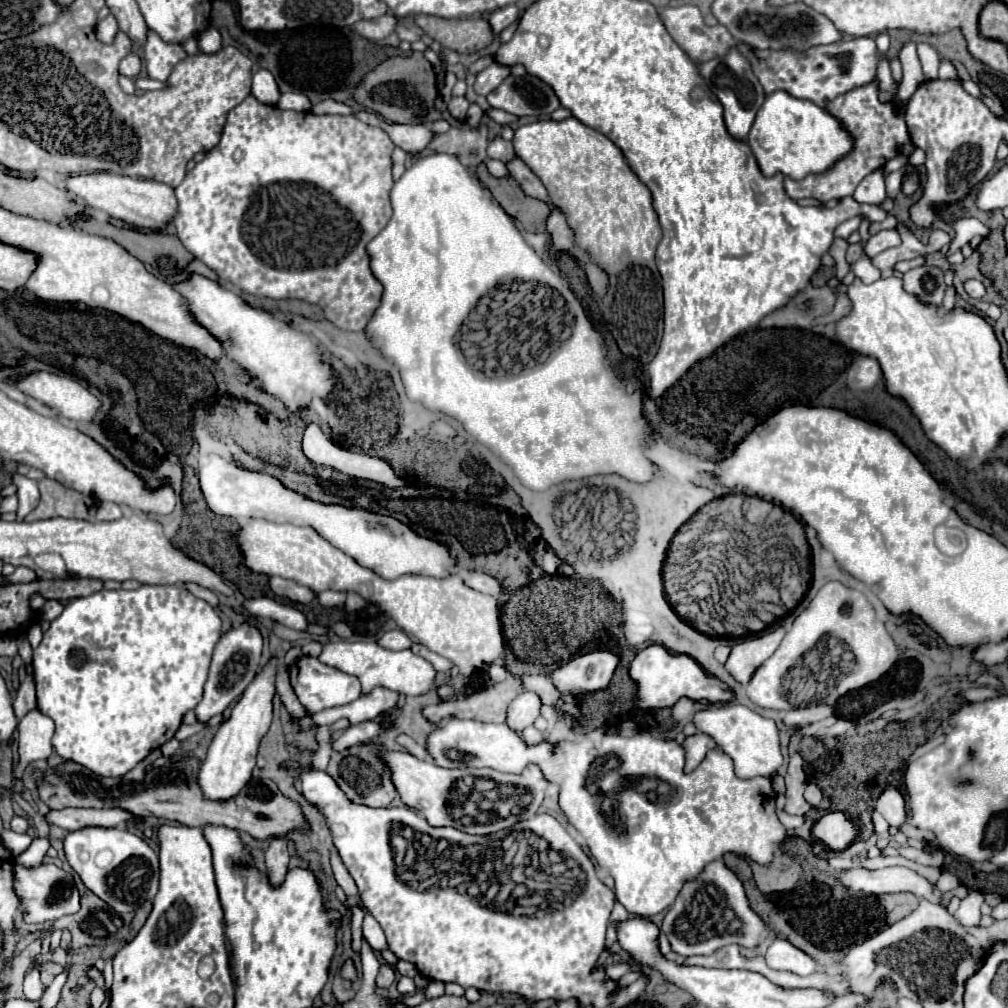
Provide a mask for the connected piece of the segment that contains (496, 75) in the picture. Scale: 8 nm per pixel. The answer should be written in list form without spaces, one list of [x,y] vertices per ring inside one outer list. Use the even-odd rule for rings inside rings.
[[[492,64],[488,66],[486,70],[482,70],[478,76],[476,76],[476,82],[474,82],[474,90],[482,96],[488,96],[492,90],[496,90],[504,78],[510,76],[510,68],[508,66],[500,66],[500,64]]]

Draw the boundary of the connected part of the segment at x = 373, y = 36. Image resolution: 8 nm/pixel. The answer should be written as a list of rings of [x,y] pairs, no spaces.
[[[384,14],[380,18],[374,18],[374,20],[361,20],[354,24],[354,30],[368,38],[368,40],[382,40],[386,36],[390,36],[394,32],[398,24],[398,18],[394,18],[394,14]]]

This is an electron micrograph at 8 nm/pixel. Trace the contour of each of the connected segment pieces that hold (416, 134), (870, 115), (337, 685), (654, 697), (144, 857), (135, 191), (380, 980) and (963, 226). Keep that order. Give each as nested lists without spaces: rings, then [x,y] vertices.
[[[366,110],[358,112],[356,116],[370,126],[378,126],[378,128],[386,130],[386,134],[390,134],[392,142],[396,146],[400,146],[404,152],[412,154],[414,160],[418,160],[418,154],[422,150],[426,150],[428,144],[434,140],[434,132],[424,124],[394,124],[394,122],[386,122],[378,114],[366,112]]]
[[[874,80],[874,82],[870,82],[870,86],[854,88],[852,92],[846,92],[846,94],[838,96],[836,100],[832,100],[830,104],[826,104],[826,110],[830,114],[834,114],[836,118],[840,118],[844,128],[856,138],[856,148],[850,156],[846,156],[844,160],[834,164],[834,168],[830,168],[824,174],[810,174],[802,180],[784,178],[784,188],[790,198],[794,198],[794,200],[816,198],[820,202],[826,202],[826,200],[840,200],[840,198],[852,196],[856,186],[870,172],[884,166],[888,160],[896,158],[902,152],[904,144],[910,142],[906,122],[904,122],[906,104],[900,102],[896,94],[894,94],[894,100],[880,102],[878,94],[880,94],[880,82]]]
[[[310,656],[298,658],[296,670],[290,672],[290,682],[292,682],[292,688],[294,688],[298,702],[308,710],[310,716],[318,714],[322,710],[334,708],[334,706],[344,706],[344,704],[360,698],[360,694],[362,694],[358,678],[344,674],[332,666],[326,666],[318,658],[310,658]]]
[[[650,644],[640,650],[628,668],[630,680],[636,684],[636,708],[652,710],[652,708],[672,708],[682,696],[690,700],[708,700],[708,702],[732,702],[734,694],[718,680],[710,678],[698,662],[684,654],[670,654],[664,646]]]
[[[82,828],[70,832],[64,838],[64,852],[84,886],[120,914],[136,910],[142,902],[154,900],[158,894],[158,854],[142,838],[124,828]]]
[[[90,172],[70,176],[66,180],[66,188],[74,196],[80,196],[90,208],[106,212],[108,216],[118,218],[122,222],[134,224],[136,228],[162,230],[168,222],[174,220],[174,214],[178,214],[178,200],[174,198],[174,188],[154,180],[136,180],[112,172]]]
[[[382,966],[380,974],[376,978],[376,986],[378,988],[388,988],[394,982],[394,968],[392,966]]]
[[[960,218],[960,220],[954,222],[954,226],[956,226],[954,246],[950,246],[950,250],[946,252],[946,256],[958,252],[958,250],[960,250],[962,246],[966,246],[974,236],[982,236],[982,238],[984,238],[984,236],[990,234],[990,230],[988,230],[982,222],[978,222],[978,220],[974,220],[974,218]]]

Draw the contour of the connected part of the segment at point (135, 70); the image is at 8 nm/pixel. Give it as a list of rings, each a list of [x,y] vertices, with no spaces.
[[[132,50],[122,62],[120,62],[120,74],[126,78],[136,78],[142,68],[142,58],[136,50]]]

